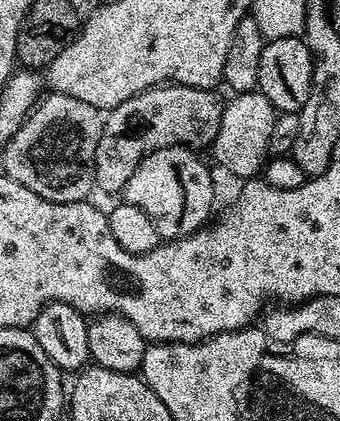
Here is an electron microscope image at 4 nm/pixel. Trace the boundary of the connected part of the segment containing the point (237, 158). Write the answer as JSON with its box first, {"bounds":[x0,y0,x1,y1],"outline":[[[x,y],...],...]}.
{"bounds":[211,92,278,180],"outline":[[[260,92],[234,93],[232,97],[233,99],[225,102],[223,120],[219,124],[211,153],[227,173],[234,174],[240,180],[253,180],[264,171],[270,157],[271,128],[277,123],[278,111],[273,109],[271,100],[267,100],[267,96]]]}

